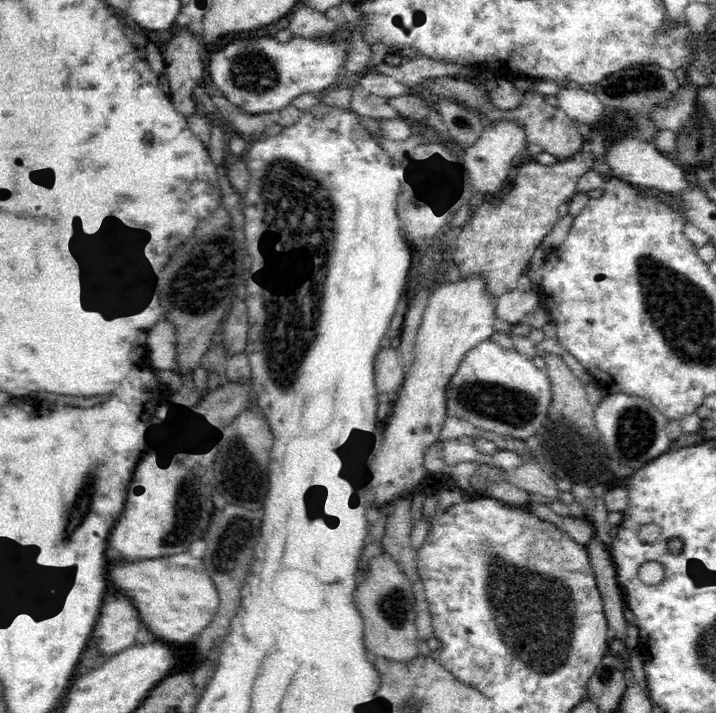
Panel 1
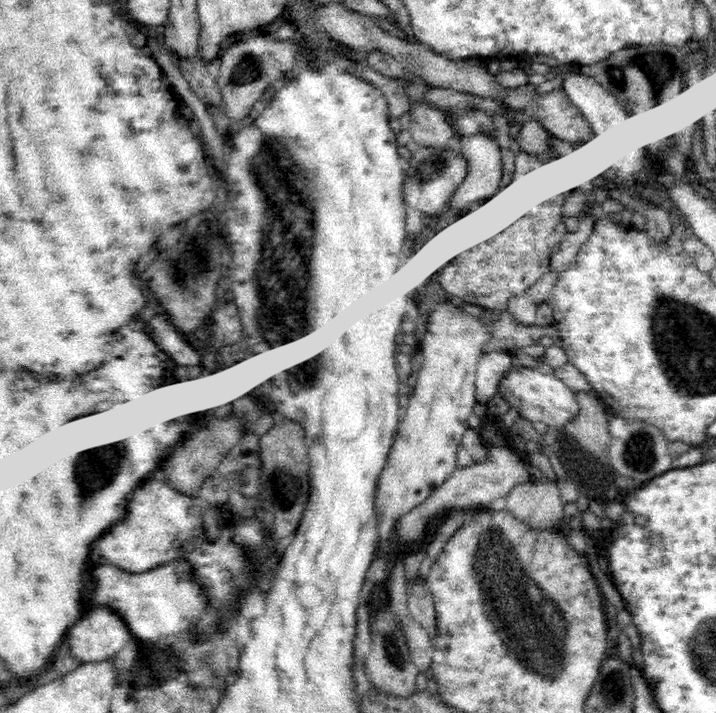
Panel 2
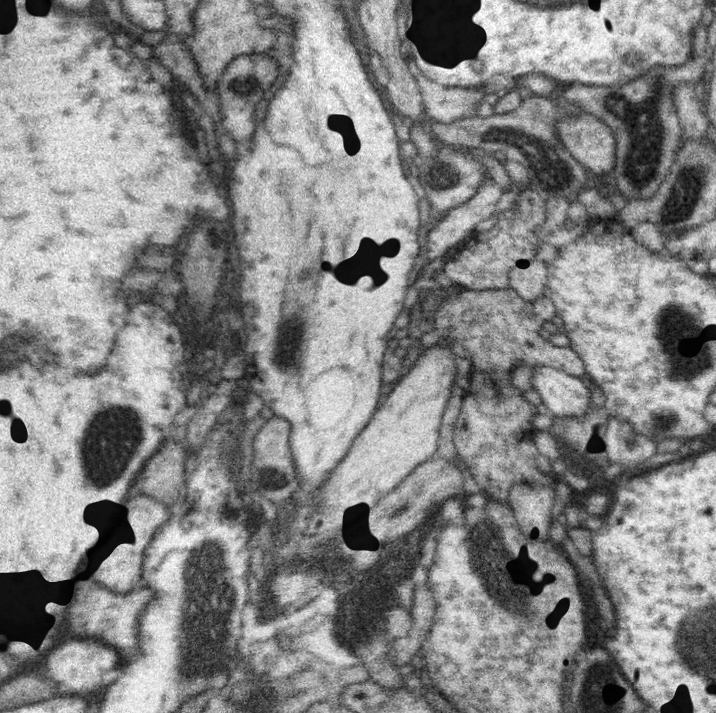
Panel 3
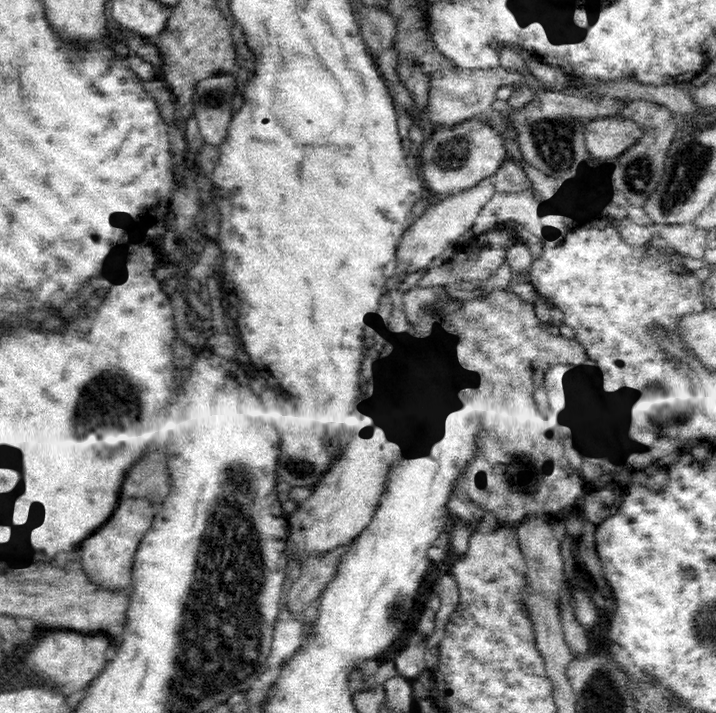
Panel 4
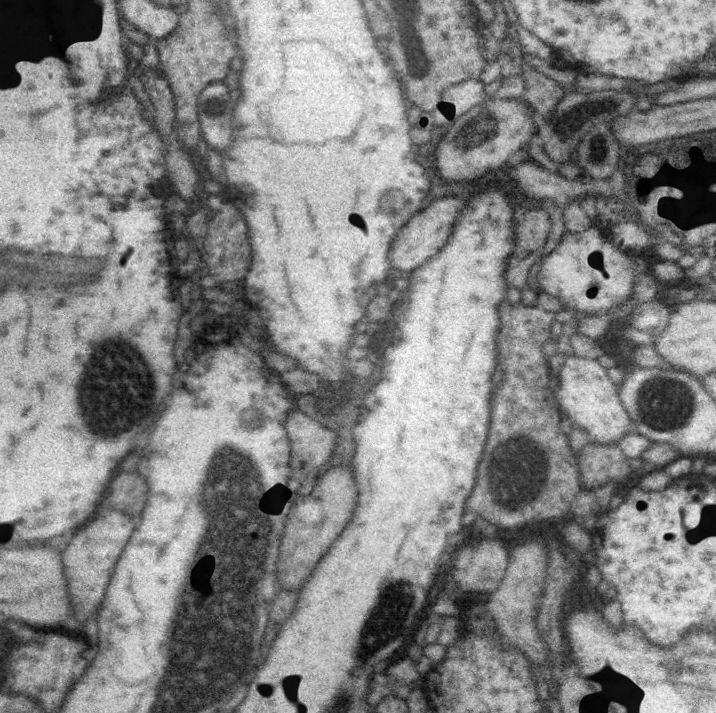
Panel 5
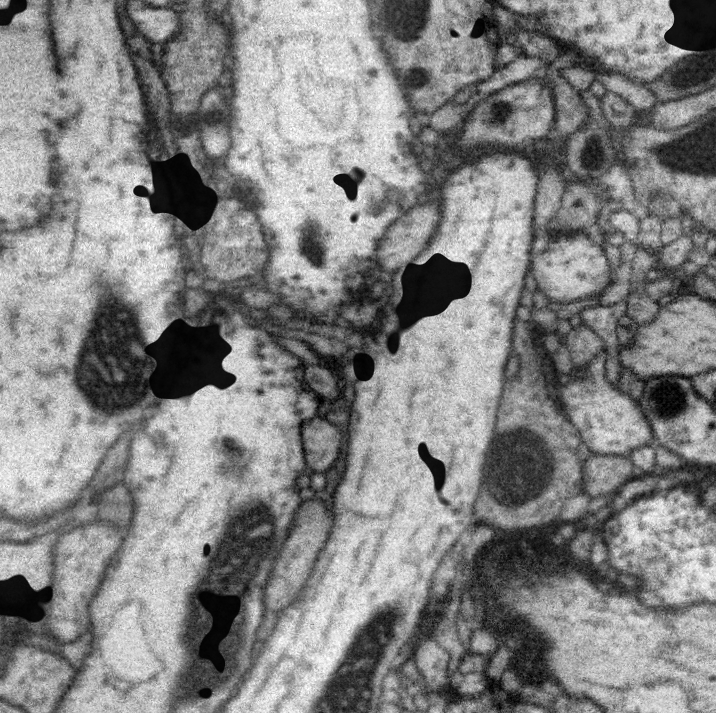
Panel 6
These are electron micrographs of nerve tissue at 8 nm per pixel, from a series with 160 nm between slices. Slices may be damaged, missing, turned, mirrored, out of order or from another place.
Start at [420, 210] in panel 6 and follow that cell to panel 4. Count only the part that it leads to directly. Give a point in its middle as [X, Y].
[430, 236]

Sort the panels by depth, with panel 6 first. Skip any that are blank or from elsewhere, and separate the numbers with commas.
6, 5, 4, 3, 2, 1

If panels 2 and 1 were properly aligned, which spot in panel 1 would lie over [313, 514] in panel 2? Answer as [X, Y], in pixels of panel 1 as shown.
[283, 506]

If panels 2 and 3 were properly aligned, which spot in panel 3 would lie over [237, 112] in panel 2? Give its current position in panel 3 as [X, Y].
[248, 122]

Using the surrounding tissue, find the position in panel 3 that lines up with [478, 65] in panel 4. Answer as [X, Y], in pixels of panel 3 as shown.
[472, 78]

